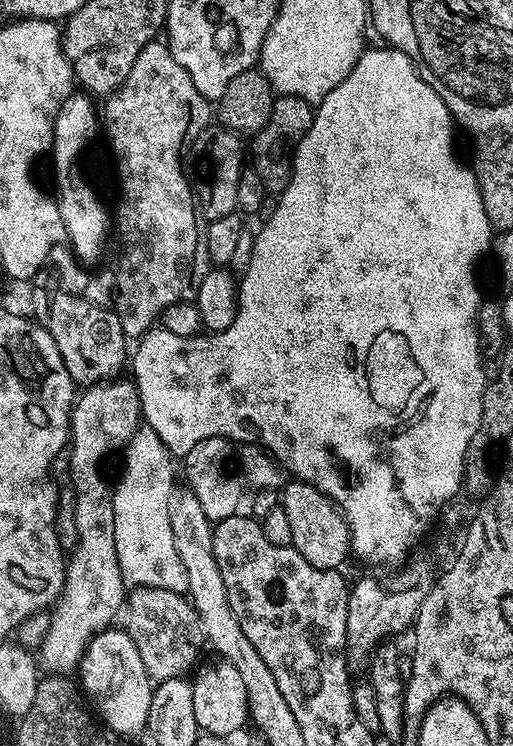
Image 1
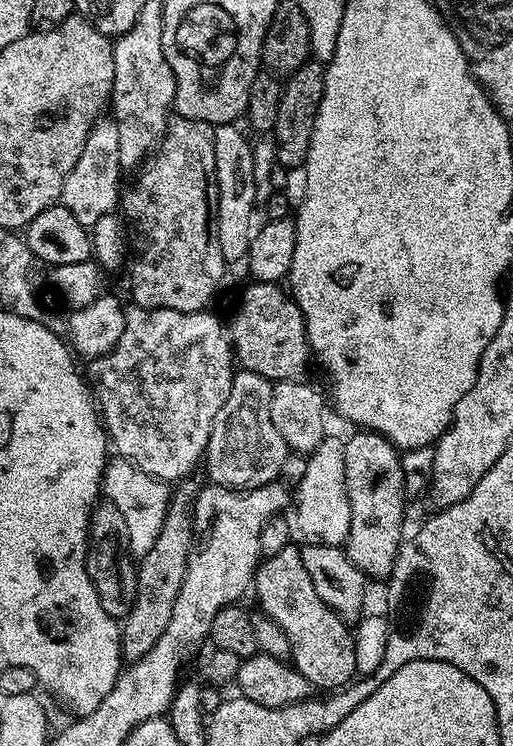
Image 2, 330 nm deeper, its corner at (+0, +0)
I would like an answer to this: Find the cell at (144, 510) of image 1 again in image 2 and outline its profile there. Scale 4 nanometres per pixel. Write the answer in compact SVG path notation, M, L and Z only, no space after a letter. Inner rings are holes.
M116 454L104 465L102 492L107 503L118 506L118 510L122 510L122 518L126 518L129 553L133 557L142 558L162 534L170 503L169 485L138 470L138 466L134 466L126 457Z

